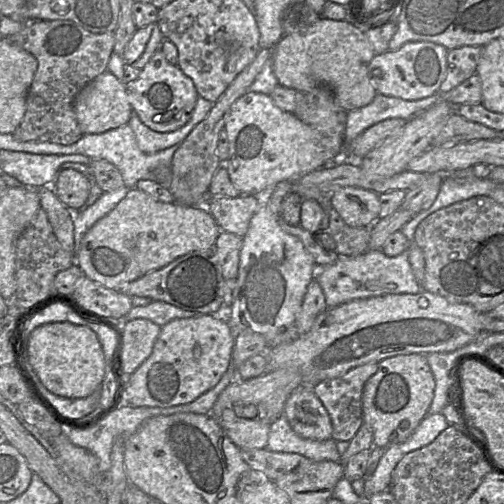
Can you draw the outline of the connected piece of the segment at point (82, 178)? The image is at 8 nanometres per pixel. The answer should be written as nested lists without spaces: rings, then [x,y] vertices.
[[[64,169],[60,172],[55,194],[63,204],[80,209],[87,201],[89,193],[90,183],[84,174],[73,169]]]

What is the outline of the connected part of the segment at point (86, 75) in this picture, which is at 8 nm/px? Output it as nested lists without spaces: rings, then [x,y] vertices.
[[[70,20],[27,21],[20,32],[7,38],[37,60],[26,112],[13,136],[20,141],[61,145],[76,142],[83,132],[73,109],[74,99],[86,84],[107,70],[115,44],[114,32],[93,33]]]

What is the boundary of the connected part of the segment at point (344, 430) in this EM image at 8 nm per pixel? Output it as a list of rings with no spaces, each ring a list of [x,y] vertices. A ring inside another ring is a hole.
[[[370,362],[352,368],[341,377],[323,380],[313,387],[313,392],[329,413],[335,441],[350,441],[363,424],[362,392],[366,381],[376,373],[377,368],[378,363]]]

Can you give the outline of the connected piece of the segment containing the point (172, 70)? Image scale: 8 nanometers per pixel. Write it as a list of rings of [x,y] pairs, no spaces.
[[[160,49],[153,53],[139,76],[125,86],[133,111],[147,127],[161,133],[183,127],[190,120],[198,98],[192,79],[177,65],[169,63]]]

